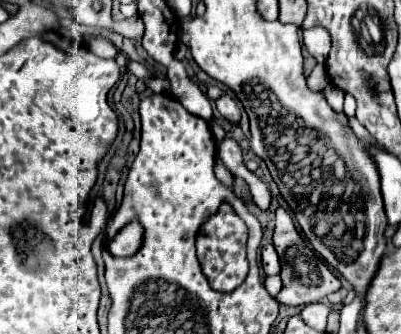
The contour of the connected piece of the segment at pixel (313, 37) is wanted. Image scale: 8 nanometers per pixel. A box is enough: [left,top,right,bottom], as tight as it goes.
[303,27,331,63]

